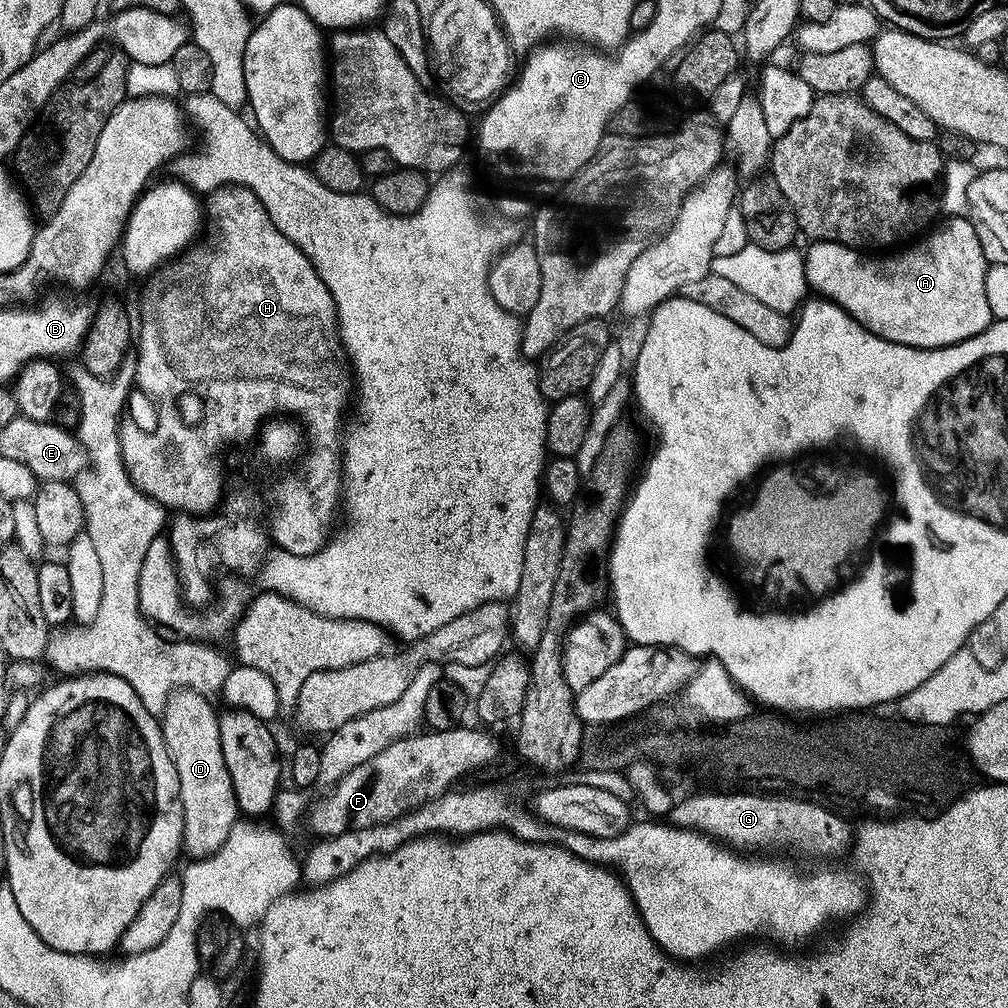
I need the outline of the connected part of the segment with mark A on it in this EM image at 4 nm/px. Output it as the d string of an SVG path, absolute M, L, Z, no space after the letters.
M953 216L945 221L941 228L933 227L927 235L908 246L913 248L905 247L900 250L905 252L897 251L895 254L865 254L825 240L809 243L809 248L804 252L809 289L817 297L837 304L866 331L895 344L905 344L911 348L944 348L947 344L969 340L971 336L986 330L994 320L990 302L986 302L989 263L986 254L982 254L982 242L978 242L978 230L974 230L971 220Z

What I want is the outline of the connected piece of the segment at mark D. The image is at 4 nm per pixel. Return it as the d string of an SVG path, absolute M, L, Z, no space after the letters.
M181 688L167 700L160 718L163 740L178 773L179 801L182 802L183 810L181 843L194 858L215 853L227 840L240 812L222 756L219 717L207 700L203 693Z

